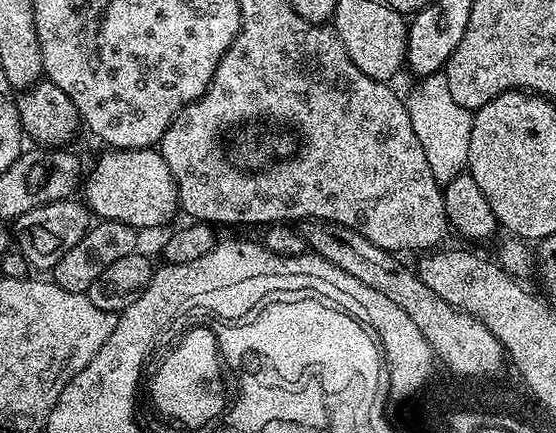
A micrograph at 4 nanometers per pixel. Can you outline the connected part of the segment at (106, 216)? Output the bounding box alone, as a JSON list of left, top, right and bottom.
[86,147,180,230]

